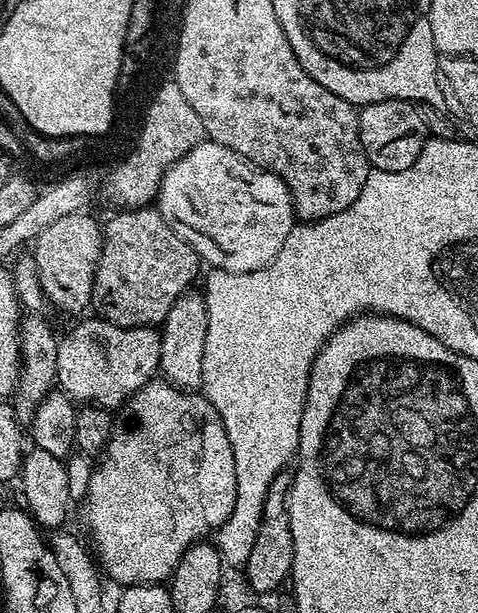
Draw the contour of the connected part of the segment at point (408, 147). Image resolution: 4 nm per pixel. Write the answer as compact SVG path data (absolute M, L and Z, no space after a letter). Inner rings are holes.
M388 99L358 109L358 130L364 155L379 173L408 171L428 139L428 126L420 119L420 108L413 101Z

